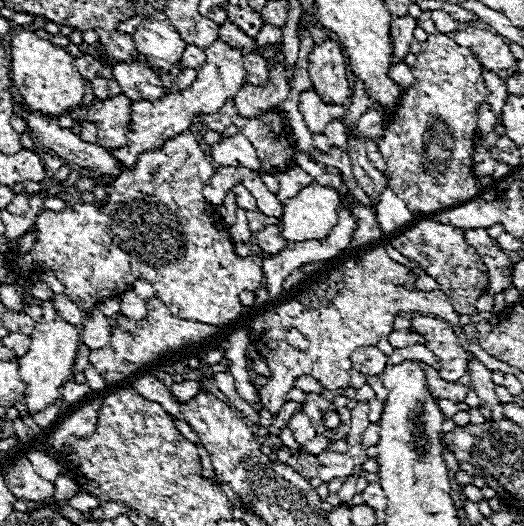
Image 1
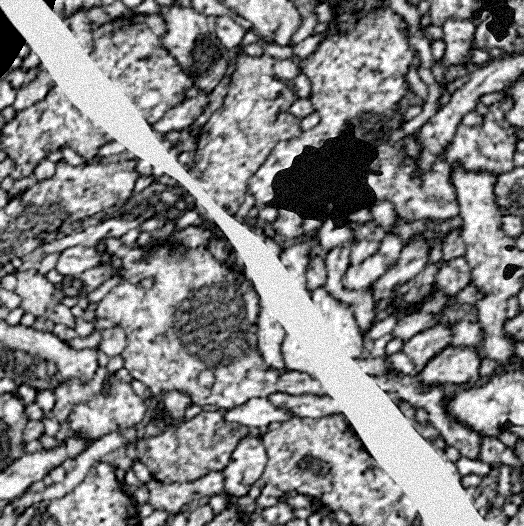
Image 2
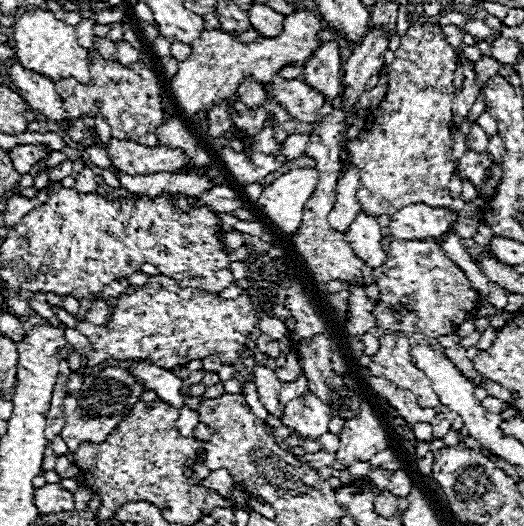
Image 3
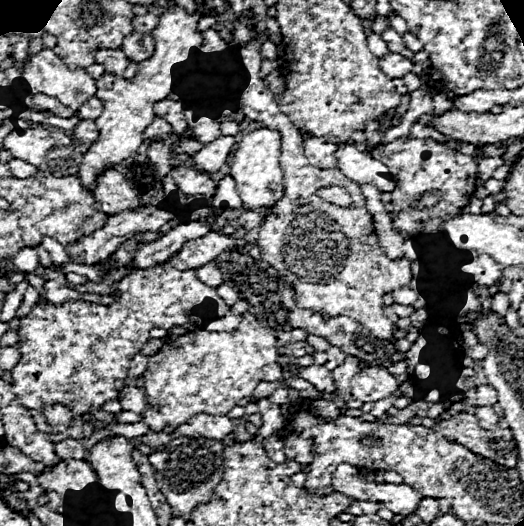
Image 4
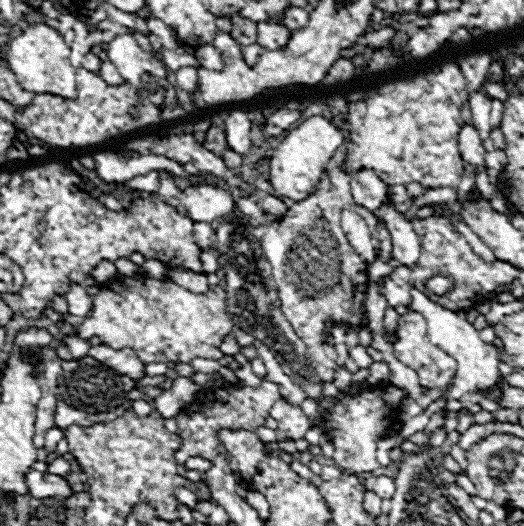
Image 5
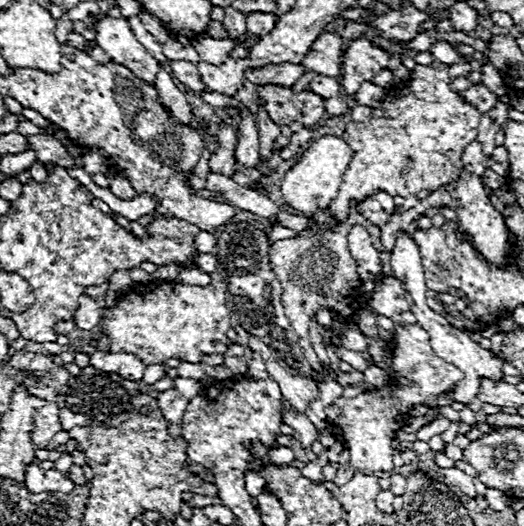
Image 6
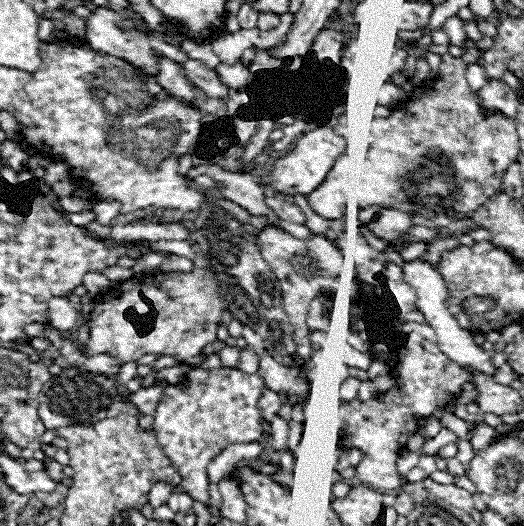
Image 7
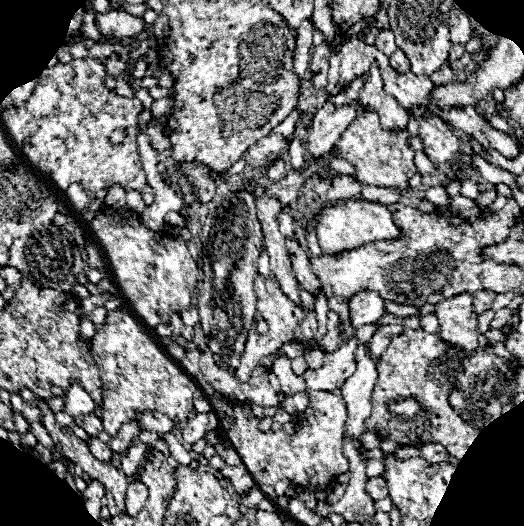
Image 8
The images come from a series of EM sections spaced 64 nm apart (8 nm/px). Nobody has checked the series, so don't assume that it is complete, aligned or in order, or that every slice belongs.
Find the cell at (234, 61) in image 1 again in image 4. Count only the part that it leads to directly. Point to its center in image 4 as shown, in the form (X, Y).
(129, 109)

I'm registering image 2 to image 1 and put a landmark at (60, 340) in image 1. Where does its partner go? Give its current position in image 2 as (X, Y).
(286, 32)

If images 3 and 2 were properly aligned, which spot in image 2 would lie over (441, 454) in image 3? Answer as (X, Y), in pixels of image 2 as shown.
(19, 412)

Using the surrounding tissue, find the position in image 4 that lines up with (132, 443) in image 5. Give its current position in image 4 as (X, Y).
(251, 490)

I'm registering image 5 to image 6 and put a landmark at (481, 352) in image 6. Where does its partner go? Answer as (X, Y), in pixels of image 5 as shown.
(474, 335)

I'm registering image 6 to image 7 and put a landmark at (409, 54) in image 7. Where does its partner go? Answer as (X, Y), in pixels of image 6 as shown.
(385, 60)

